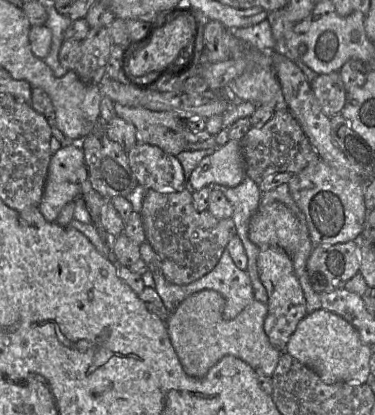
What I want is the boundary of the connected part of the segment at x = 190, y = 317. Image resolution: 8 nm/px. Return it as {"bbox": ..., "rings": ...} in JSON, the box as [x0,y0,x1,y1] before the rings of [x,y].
{"bbox":[165,290,281,378],"rings":[[[202,290],[184,299],[165,321],[172,346],[184,372],[192,378],[203,378],[223,357],[235,356],[249,364],[256,373],[272,377],[281,356],[264,331],[268,308],[253,300],[234,319],[222,317],[225,300],[217,291]]]}

